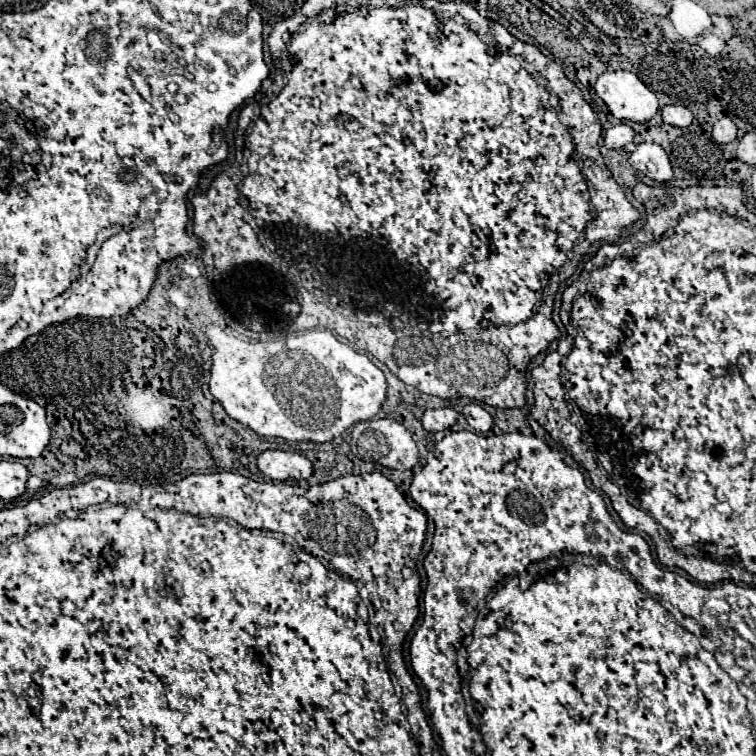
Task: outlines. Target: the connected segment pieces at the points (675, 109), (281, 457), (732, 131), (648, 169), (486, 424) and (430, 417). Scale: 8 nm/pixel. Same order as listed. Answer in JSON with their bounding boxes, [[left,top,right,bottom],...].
[[661,106,693,128],[257,450,313,480],[713,120,737,144],[629,142,673,182],[463,402,493,434],[423,408,459,432]]

